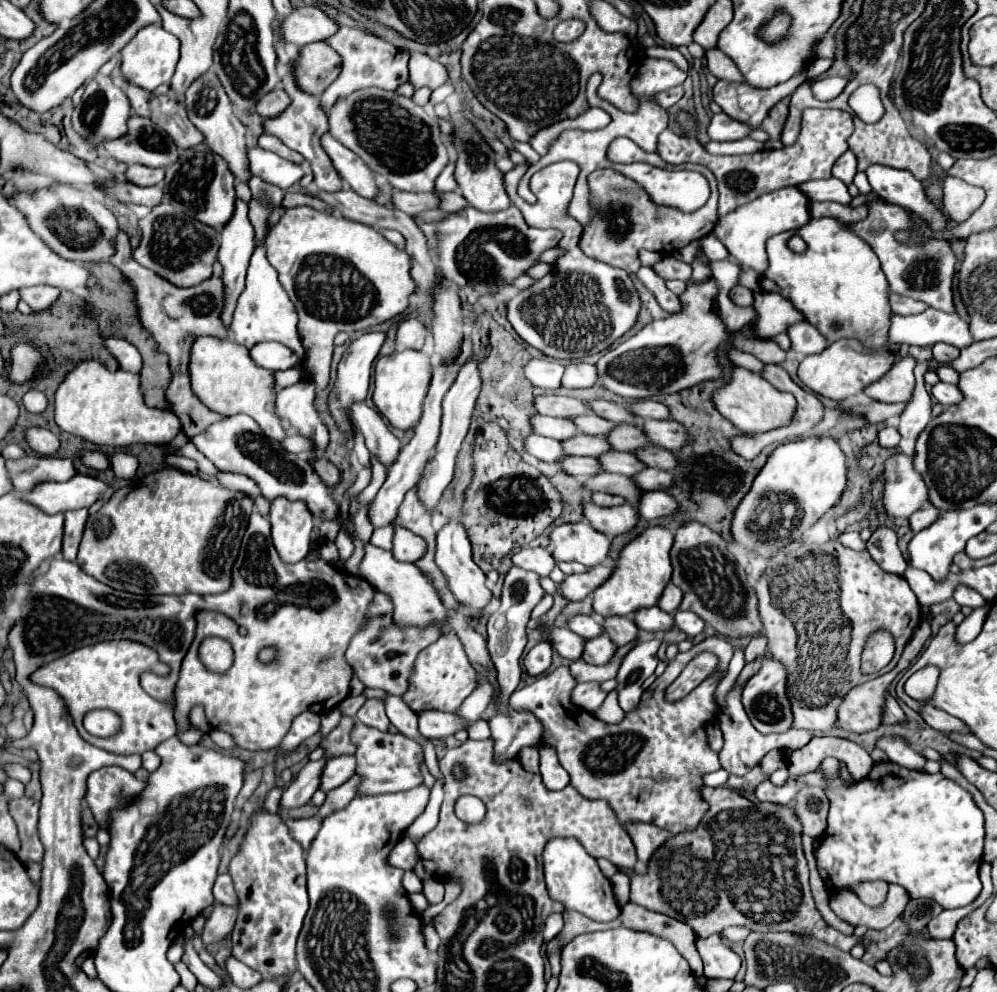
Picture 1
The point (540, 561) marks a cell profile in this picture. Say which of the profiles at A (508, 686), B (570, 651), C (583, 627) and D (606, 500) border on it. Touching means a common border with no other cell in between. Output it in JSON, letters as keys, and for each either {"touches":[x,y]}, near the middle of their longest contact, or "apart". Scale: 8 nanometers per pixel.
{"A":{"touches":[528,569]},"B":"apart","C":"apart","D":"apart"}

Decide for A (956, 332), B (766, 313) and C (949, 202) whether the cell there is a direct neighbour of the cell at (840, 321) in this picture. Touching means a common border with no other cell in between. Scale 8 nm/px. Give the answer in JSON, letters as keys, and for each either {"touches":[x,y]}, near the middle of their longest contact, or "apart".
{"A":{"touches":[887,333]},"B":{"touches":[785,298]},"C":"apart"}

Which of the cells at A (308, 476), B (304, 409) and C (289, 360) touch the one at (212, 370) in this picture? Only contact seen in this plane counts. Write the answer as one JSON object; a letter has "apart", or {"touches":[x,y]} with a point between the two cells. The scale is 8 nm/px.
{"A":{"touches":[257,423]},"B":{"touches":[277,414]},"C":{"touches":[257,364]}}

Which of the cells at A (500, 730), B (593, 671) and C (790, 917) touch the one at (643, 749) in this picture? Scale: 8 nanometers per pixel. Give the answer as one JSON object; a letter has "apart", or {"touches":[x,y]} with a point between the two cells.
{"A":{"touches":[536,718]},"B":{"touches":[571,674]},"C":{"touches":[702,817]}}

